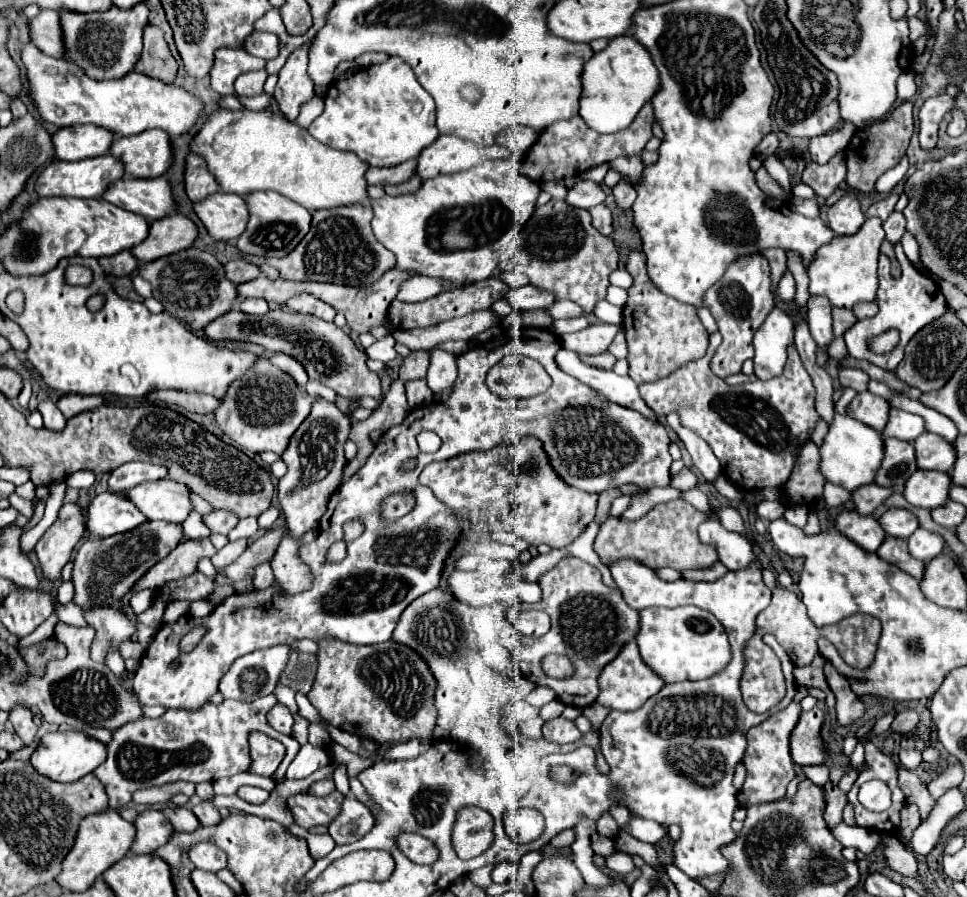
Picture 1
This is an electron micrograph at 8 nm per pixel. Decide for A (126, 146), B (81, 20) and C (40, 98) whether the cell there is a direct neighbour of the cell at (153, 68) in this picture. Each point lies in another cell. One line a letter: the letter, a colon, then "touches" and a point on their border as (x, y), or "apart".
A: apart
B: touches (142, 47)
C: touches (153, 77)

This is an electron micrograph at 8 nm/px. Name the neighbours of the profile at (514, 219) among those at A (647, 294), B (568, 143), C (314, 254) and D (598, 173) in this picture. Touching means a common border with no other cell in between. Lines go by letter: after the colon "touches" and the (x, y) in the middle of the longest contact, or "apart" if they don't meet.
A: apart
B: touches (530, 177)
C: touches (375, 234)
D: apart

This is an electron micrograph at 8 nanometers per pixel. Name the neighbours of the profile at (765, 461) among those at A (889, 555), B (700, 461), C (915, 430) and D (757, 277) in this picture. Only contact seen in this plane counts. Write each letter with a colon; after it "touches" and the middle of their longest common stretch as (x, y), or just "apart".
A: apart
B: touches (699, 435)
C: apart
D: touches (713, 356)

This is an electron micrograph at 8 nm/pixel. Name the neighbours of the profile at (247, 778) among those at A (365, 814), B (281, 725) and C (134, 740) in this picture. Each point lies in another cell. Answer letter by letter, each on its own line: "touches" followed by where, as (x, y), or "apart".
A: apart
B: apart
C: touches (230, 776)

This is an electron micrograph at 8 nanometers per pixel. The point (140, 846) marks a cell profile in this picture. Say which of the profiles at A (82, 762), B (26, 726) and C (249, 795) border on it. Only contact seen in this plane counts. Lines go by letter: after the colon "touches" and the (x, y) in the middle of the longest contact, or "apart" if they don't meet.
A: apart
B: apart
C: apart

